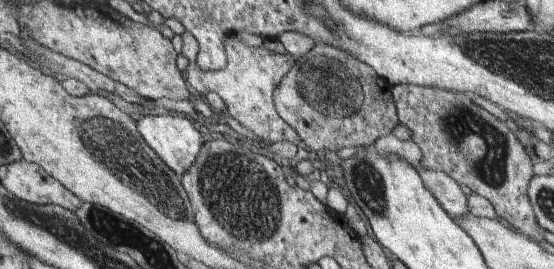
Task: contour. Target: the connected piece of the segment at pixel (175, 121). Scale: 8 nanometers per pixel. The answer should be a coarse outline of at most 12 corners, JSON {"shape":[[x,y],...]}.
{"shape":[[187,117],[137,120],[147,147],[179,178],[203,150]]}

